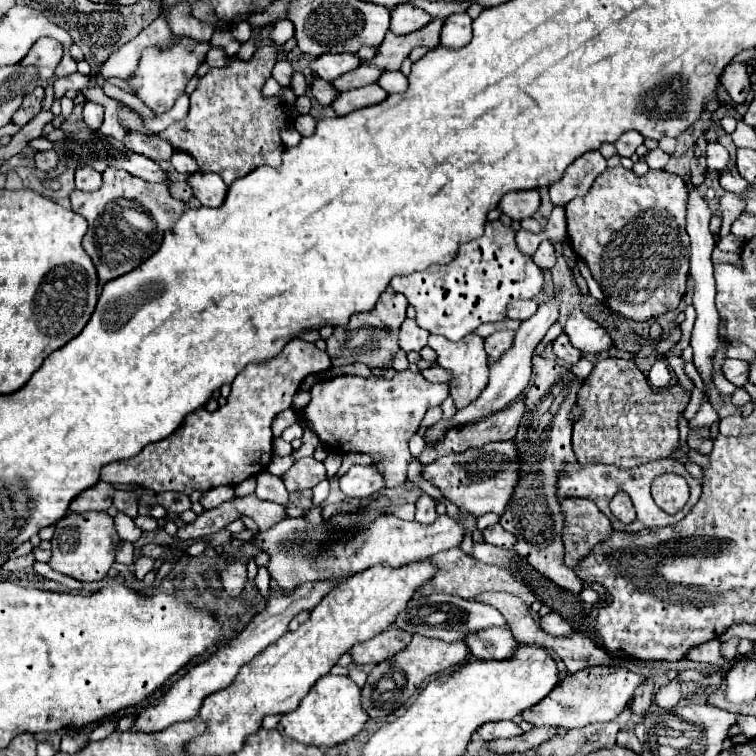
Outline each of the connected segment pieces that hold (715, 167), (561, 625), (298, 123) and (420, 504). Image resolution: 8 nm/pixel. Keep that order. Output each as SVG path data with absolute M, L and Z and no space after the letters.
M707 143L707 149L705 149L705 157L707 157L707 167L711 171L719 171L727 165L729 161L729 153L727 149L721 145L721 143Z
M549 613L541 617L541 629L555 637L571 637L575 633L573 627L559 613Z
M299 115L295 119L295 129L303 135L303 137L309 137L315 133L315 119L311 115Z
M421 495L419 501L417 501L417 513L415 513L415 519L421 521L421 523L431 523L431 519L437 517L437 511L435 511L435 501L429 497L429 495Z

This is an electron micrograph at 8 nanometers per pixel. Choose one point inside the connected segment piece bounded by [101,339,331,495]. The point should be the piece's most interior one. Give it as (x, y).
(226, 447)

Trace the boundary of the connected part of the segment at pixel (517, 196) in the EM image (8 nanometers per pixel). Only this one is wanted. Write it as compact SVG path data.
M535 189L507 193L501 199L501 203L499 203L497 209L503 215L511 217L511 221L523 221L523 219L531 217L539 209L539 193Z

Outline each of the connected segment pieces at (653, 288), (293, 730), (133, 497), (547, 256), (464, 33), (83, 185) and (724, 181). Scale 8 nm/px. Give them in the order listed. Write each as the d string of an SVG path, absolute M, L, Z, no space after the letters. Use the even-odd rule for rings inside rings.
M617 165L613 169L605 169L605 173L595 179L587 195L575 197L565 205L567 237L573 245L573 253L587 263L611 311L635 321L647 321L651 317L663 315L665 311L677 309L687 287L687 193L689 189L685 181L675 173L659 169L649 171L647 175L635 175L631 169Z
M325 675L319 679L313 689L303 697L299 707L291 713L285 713L277 725L281 735L293 737L303 745L313 747L335 747L359 735L369 715L361 707L361 689L343 675Z
M119 489L117 493L115 493L115 497L113 497L113 505L121 511L121 513L125 513L125 515L129 515L131 519L135 519L137 517L137 505L139 505L139 495L135 493L135 491L127 491L127 489Z
M543 241L539 245L539 249L535 251L535 259L533 259L541 269L551 269L555 265L555 248L553 243Z
M467 13L449 15L445 19L443 31L441 31L441 45L445 49L461 49L471 41L471 37L473 37L471 17Z
M91 167L77 169L75 171L75 185L79 191L97 191L101 187L101 173Z
M737 171L725 173L725 175L719 179L719 183L721 183L721 187L723 187L725 191L731 191L731 193L743 193L743 191L749 187L749 183L747 183Z

